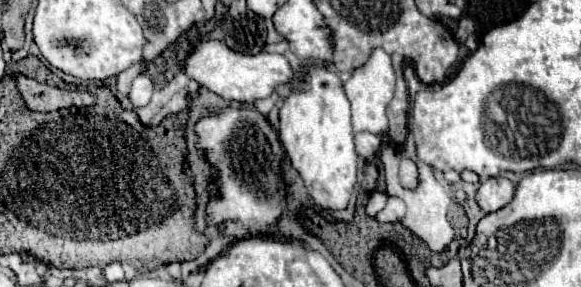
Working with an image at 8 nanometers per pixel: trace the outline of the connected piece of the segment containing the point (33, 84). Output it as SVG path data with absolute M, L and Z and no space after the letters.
M16 75L16 87L30 111L54 111L62 107L82 107L96 103L96 97L88 91L66 91L54 85L42 85L26 75Z

